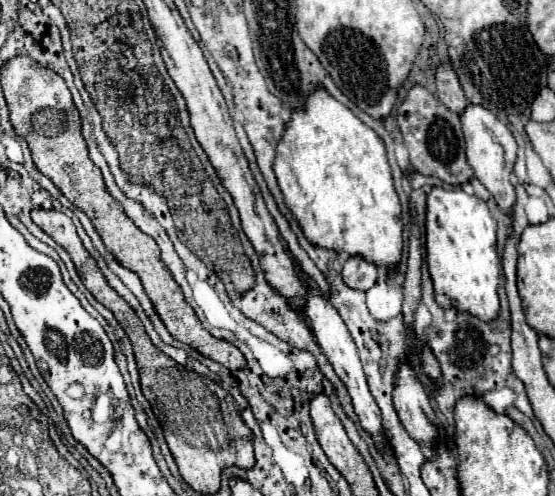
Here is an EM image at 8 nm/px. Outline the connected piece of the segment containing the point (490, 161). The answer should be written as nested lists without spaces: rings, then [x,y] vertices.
[[[468,104],[460,112],[460,122],[462,122],[462,130],[464,130],[464,140],[466,140],[468,164],[474,168],[474,174],[478,176],[478,180],[490,190],[490,194],[494,196],[502,214],[508,216],[516,202],[516,192],[510,182],[512,166],[516,160],[516,140],[514,140],[512,132],[506,128],[504,122],[500,122],[496,118],[496,114],[492,114],[482,104]]]

